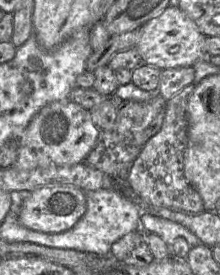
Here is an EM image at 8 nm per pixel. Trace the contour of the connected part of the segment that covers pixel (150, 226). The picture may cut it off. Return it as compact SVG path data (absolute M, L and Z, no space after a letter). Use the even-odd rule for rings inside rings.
M142 212L140 216L140 229L160 236L168 246L170 257L173 258L176 258L173 242L177 238L187 241L189 249L201 244L198 237L184 226L147 212Z

